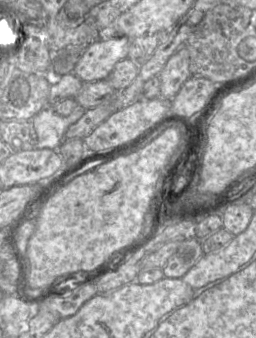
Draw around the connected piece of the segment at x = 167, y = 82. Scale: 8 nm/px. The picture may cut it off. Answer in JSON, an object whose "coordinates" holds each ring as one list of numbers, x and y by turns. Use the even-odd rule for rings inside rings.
{"coordinates":[[186,47,178,49,166,62,158,74,160,97,173,99,183,83,191,76,190,56]]}

